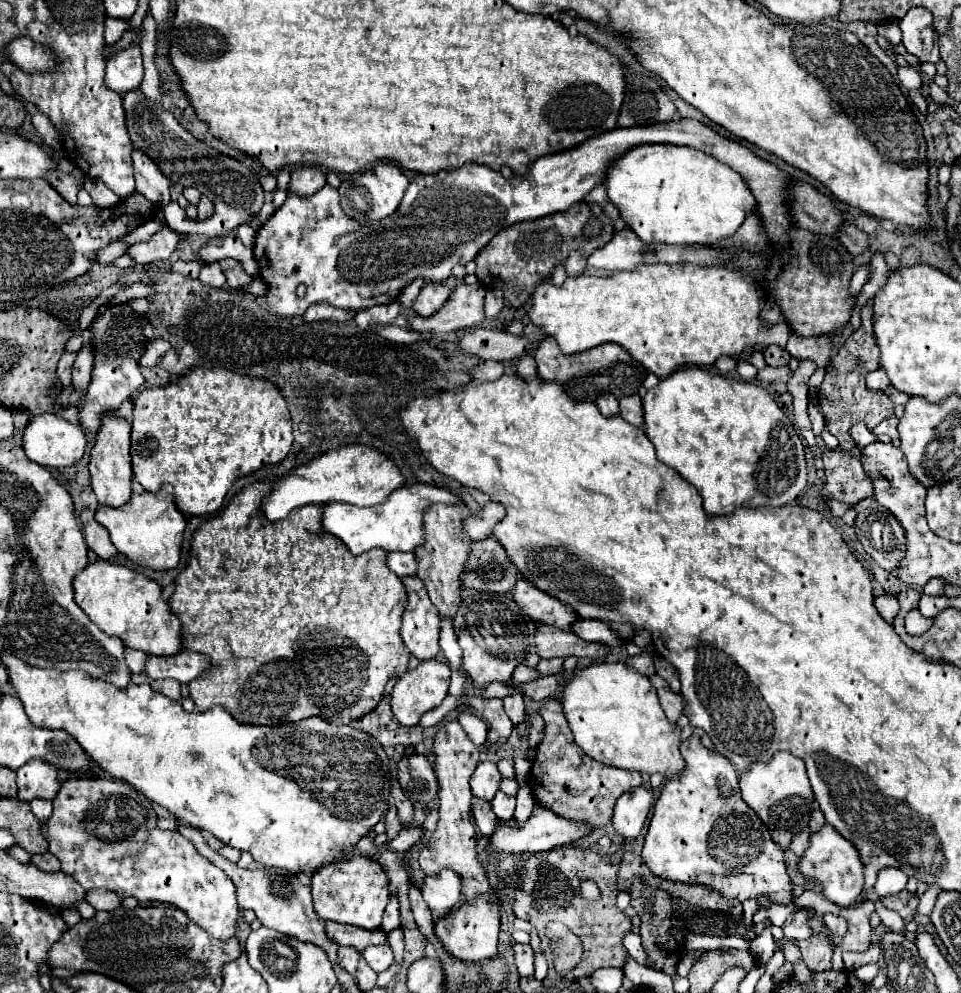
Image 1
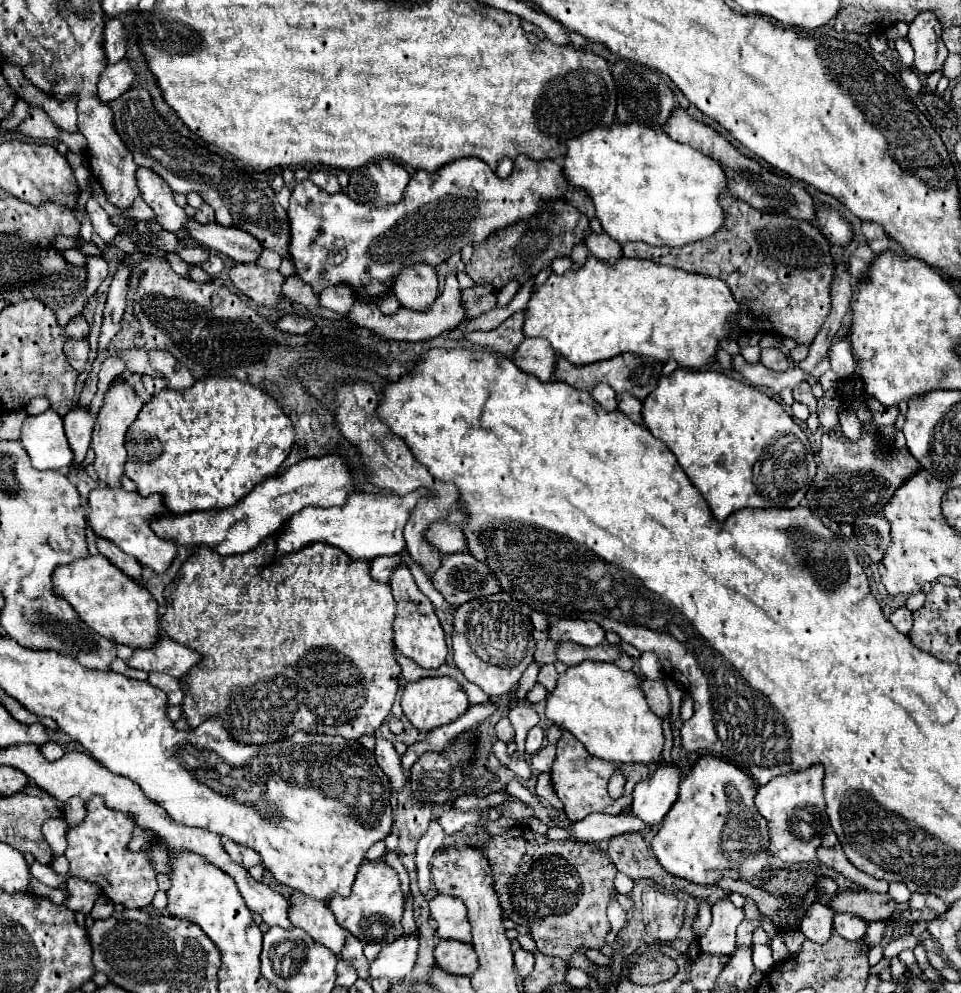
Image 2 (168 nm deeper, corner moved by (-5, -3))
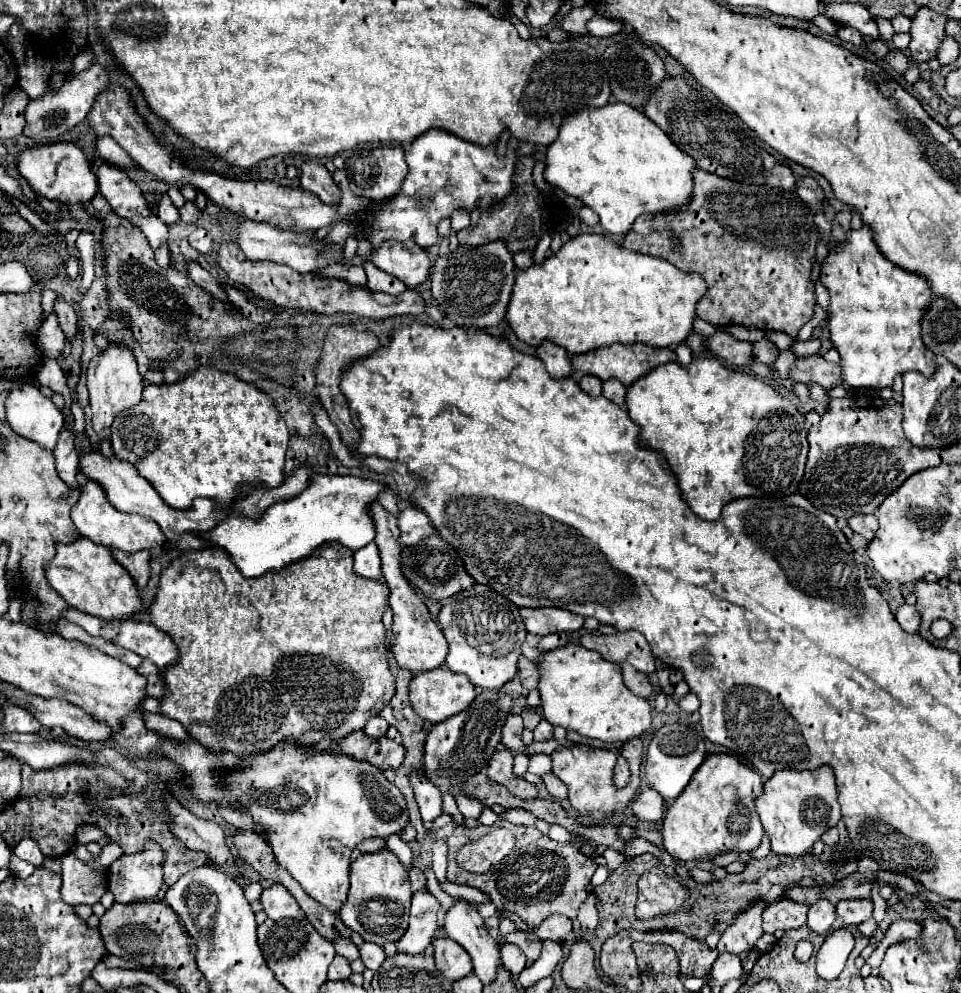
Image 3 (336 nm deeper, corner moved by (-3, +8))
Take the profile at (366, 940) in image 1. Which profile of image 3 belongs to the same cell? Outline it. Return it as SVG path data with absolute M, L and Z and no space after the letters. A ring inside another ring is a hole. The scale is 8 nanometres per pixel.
M271 885L263 889L261 893L261 907L267 913L267 917L279 921L285 917L305 917L297 901L289 895L289 891L283 885Z

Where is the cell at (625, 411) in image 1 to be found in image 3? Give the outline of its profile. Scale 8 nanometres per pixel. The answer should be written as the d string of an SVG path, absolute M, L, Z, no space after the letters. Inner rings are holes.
M609 379L603 383L603 395L613 403L617 403L619 407L625 407L625 393L627 393L627 387L617 379Z

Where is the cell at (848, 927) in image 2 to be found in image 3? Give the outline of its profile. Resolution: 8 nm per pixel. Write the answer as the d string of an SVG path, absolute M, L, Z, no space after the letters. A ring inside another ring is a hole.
M845 899L837 903L837 915L843 919L845 925L859 925L865 919L869 919L873 913L873 901L871 899Z

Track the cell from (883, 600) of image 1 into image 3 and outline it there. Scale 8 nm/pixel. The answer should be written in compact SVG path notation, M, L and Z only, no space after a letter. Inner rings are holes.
M907 603L901 605L899 611L897 611L897 621L899 621L899 625L901 625L907 633L917 633L919 623L921 623L917 607L911 607L911 605L907 605Z

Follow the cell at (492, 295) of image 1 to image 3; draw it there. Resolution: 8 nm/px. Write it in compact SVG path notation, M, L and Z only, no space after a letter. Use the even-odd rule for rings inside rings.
M525 249L515 253L515 267L517 269L527 269L533 265L533 249Z

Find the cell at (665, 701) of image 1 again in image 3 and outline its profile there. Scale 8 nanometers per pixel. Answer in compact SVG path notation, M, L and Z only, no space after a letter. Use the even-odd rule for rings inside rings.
M621 663L621 673L623 673L623 681L629 687L629 691L633 691L635 695L647 699L653 693L653 685L649 683L649 677L639 673L635 667L631 667L629 663Z

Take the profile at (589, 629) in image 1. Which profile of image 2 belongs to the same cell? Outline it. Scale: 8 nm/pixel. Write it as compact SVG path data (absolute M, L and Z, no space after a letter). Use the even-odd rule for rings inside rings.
M553 620L549 628L549 638L555 642L569 640L581 646L597 646L605 642L605 630L597 622L583 620Z

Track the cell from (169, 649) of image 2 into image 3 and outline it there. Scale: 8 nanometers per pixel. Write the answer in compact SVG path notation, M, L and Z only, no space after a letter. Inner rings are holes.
M131 619L121 621L121 629L113 643L119 643L121 647L137 653L139 657L153 661L159 669L169 667L179 655L175 643L171 643L171 639L163 635L163 631L155 629L155 625L151 623L147 625Z

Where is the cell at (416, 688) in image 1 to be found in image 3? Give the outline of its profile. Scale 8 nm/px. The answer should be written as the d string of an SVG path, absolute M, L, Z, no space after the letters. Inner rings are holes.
M439 667L439 669L431 669L427 673L415 675L411 679L411 705L415 707L415 713L429 721L429 723L441 723L445 719L449 719L451 715L461 713L463 709L469 707L469 703L475 699L475 685L465 677L465 675L455 675L451 671L447 671L447 667Z

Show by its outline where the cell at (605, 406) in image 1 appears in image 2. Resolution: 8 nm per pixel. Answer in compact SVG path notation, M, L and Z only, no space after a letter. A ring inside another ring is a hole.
M595 386L593 388L593 392L591 392L591 396L605 408L605 410L609 410L609 412L613 412L613 410L617 410L617 400L615 400L615 392L613 390L609 390L609 386Z

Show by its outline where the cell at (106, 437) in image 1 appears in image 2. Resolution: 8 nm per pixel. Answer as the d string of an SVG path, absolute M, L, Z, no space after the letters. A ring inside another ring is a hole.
M113 384L109 388L109 392L105 394L105 402L99 410L97 424L95 424L95 430L93 430L91 448L97 454L97 458L93 462L93 468L99 476L99 482L103 482L109 488L121 488L121 478L123 478L125 462L127 462L125 434L127 434L129 426L135 422L137 414L141 412L141 406L143 406L143 402L139 400L139 396L133 392L133 388L129 384Z

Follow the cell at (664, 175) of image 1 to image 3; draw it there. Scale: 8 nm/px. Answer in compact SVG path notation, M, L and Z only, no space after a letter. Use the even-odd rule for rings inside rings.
M607 103L599 109L581 109L575 115L563 119L557 139L545 153L545 181L551 187L577 197L585 207L593 209L601 217L605 231L613 235L625 235L633 221L643 213L657 213L675 209L691 201L691 169L695 161L685 155L671 139L659 131L659 127L639 109L625 103Z

